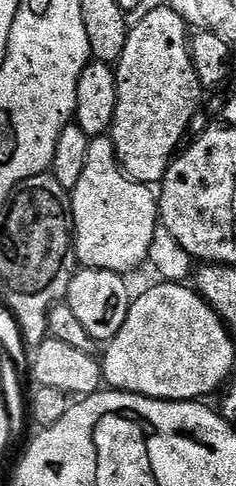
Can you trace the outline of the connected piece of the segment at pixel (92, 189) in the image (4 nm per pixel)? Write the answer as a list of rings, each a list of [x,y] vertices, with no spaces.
[[[109,135],[93,138],[88,147],[88,163],[80,183],[70,193],[74,212],[74,250],[79,266],[130,275],[150,259],[152,235],[160,227],[155,190],[126,176],[118,163],[114,141]]]

